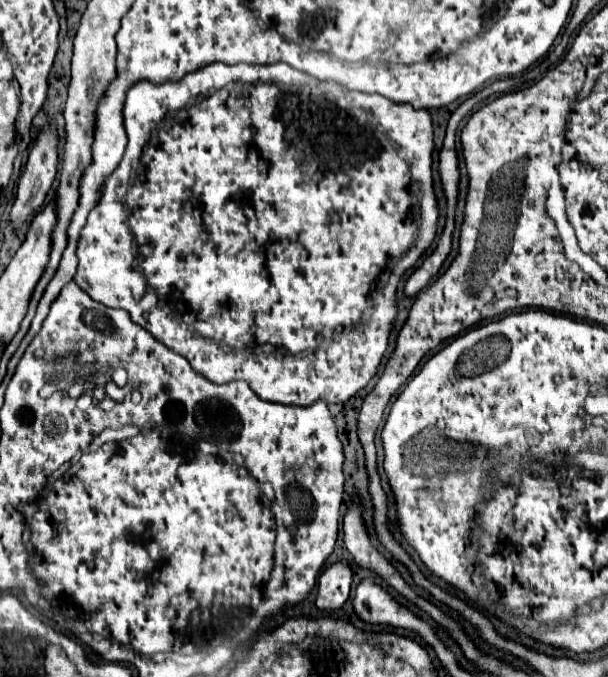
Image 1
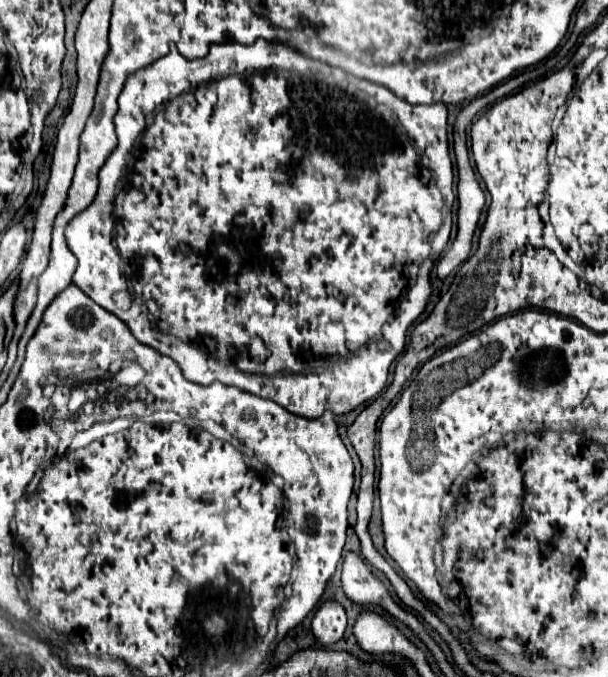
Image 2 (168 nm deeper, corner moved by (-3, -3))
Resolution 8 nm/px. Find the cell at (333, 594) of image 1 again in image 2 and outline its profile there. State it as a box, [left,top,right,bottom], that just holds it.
[311,600,347,646]

